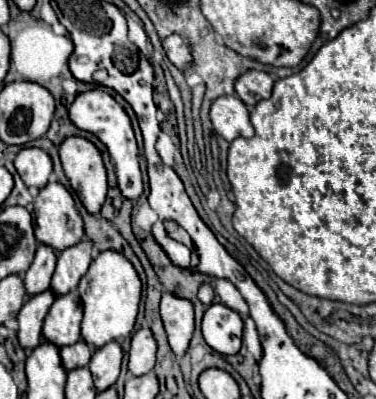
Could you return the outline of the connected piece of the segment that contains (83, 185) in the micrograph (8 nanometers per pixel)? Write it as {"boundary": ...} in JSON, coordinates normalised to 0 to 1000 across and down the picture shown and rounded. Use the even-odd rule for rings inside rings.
{"boundary":[[[178,343],[157,368],[168,429],[237,534],[263,534],[285,494],[285,434],[269,378],[226,343]]]}

